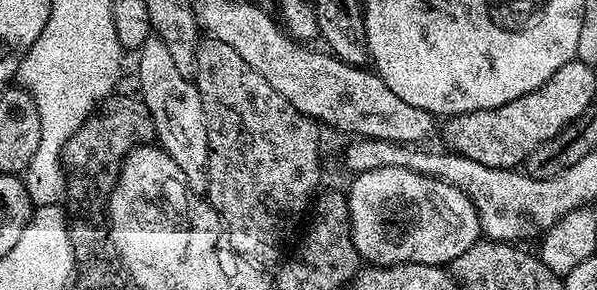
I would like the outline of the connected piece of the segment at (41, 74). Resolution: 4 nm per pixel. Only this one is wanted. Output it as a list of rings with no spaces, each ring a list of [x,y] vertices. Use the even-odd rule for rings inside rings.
[[[38,39],[22,57],[18,83],[34,97],[38,121],[42,121],[38,153],[22,176],[33,208],[65,202],[68,176],[60,163],[62,149],[89,115],[119,88],[124,58],[120,43],[112,43],[112,39]]]

